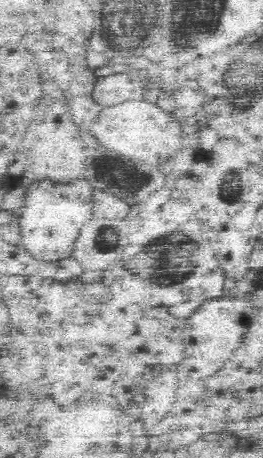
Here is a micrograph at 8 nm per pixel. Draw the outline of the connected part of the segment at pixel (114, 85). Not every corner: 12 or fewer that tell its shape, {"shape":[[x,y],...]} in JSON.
{"shape":[[102,70],[92,97],[102,109],[140,100],[141,84]]}

